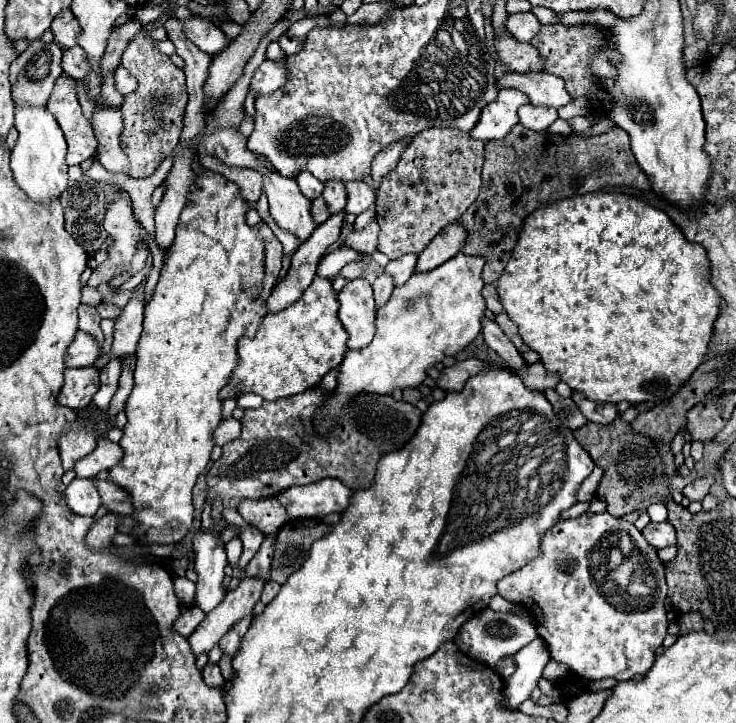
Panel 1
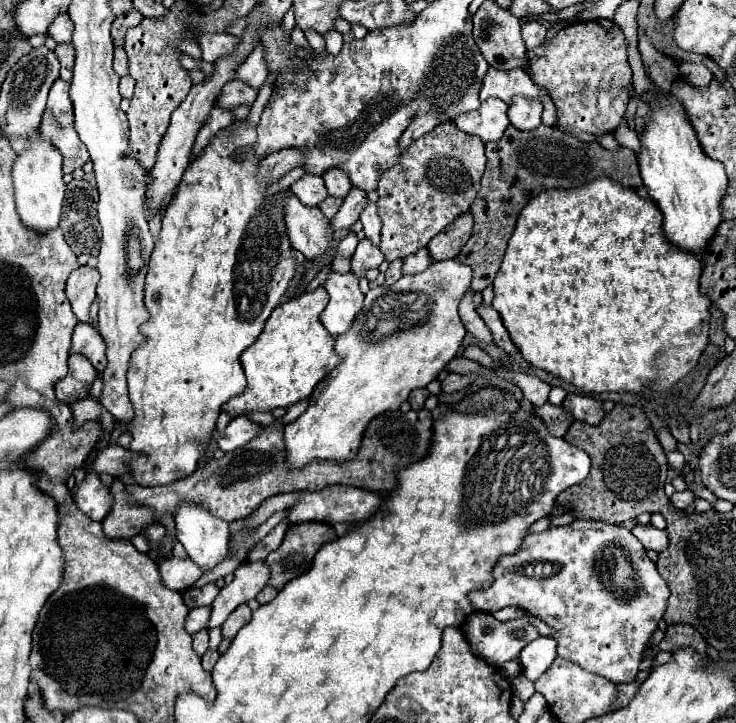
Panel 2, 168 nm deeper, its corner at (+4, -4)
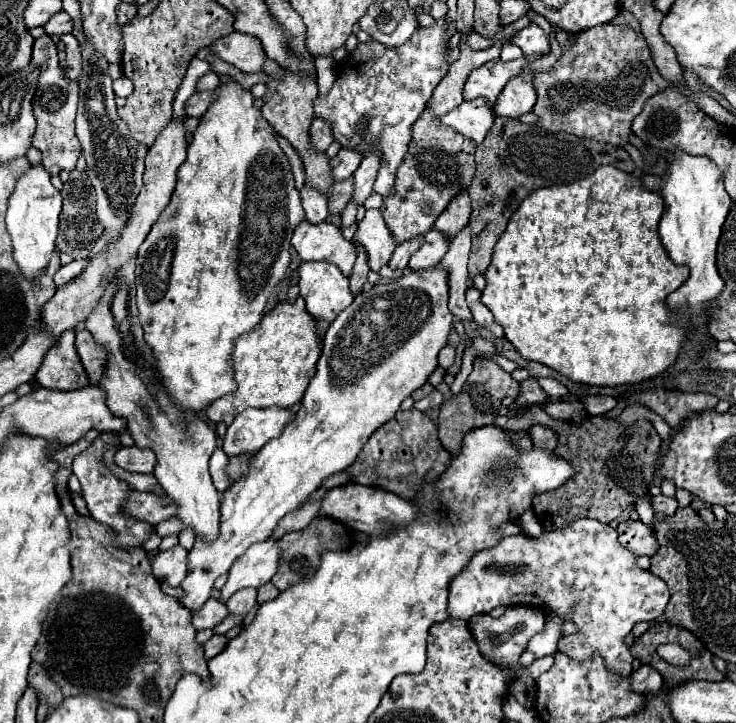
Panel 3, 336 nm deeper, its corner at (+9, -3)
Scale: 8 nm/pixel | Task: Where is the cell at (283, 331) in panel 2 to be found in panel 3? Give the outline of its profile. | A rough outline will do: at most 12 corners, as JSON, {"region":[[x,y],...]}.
{"region":[[302,298],[236,340],[238,388],[208,406],[246,408],[300,402],[322,352]]}

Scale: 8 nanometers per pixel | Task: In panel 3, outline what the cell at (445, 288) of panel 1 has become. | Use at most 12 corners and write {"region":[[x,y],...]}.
{"region":[[446,270],[360,292],[296,418],[196,536],[184,608],[426,384]]}

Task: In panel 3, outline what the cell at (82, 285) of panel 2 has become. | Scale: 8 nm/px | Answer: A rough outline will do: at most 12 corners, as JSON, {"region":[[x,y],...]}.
{"region":[[72,260],[54,274],[56,286],[76,278],[88,260]]}

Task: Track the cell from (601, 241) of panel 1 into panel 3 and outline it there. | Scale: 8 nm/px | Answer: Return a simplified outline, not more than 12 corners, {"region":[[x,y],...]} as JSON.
{"region":[[534,190],[482,302],[526,358],[640,384],[688,338],[664,200]]}

